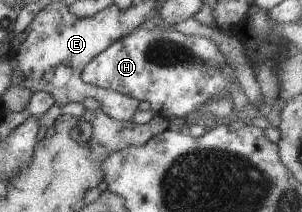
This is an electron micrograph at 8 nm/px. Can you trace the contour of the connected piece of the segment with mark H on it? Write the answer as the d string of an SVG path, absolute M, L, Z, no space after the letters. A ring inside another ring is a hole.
M161 27L153 30L136 29L128 36L118 39L96 55L82 71L82 80L85 83L120 91L123 95L139 101L149 101L155 115L163 116L168 120L174 117L185 118L214 97L229 94L225 89L229 79L237 80L234 70L227 64L225 57L212 40L177 31L165 31Z

